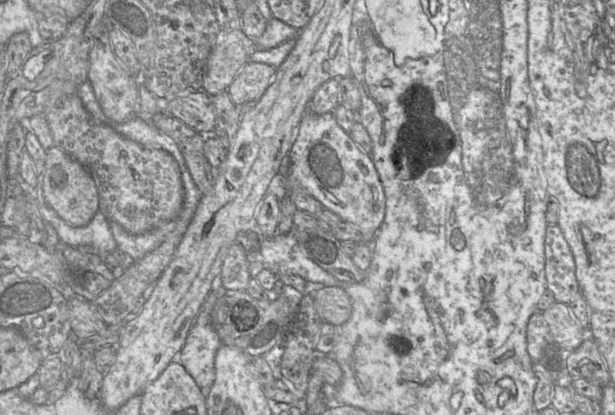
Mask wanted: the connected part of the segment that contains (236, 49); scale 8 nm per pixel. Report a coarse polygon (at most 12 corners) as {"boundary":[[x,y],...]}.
{"boundary":[[221,29],[202,90],[226,91],[248,62],[254,41]]}

